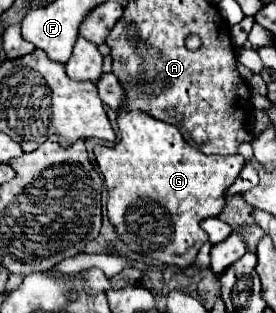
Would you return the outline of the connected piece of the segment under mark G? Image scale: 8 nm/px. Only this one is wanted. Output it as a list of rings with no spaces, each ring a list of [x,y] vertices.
[[[122,111],[118,115],[118,129],[120,141],[116,145],[94,147],[94,157],[108,189],[108,219],[114,225],[116,235],[128,245],[130,251],[142,257],[150,257],[156,263],[166,263],[176,269],[192,267],[198,249],[208,241],[206,231],[200,227],[200,221],[222,213],[226,205],[226,189],[236,181],[240,169],[244,167],[244,157],[204,155],[184,141],[178,127],[158,121],[146,113]]]

